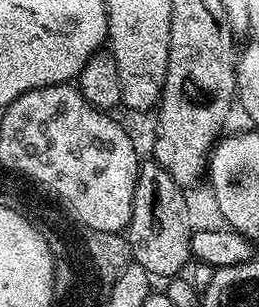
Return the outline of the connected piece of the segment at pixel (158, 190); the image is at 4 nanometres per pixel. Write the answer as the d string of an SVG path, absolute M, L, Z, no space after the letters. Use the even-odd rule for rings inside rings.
M144 162L139 169L137 185L133 193L133 213L129 221L129 245L131 258L141 264L153 277L175 277L185 264L192 262L191 253L191 211L187 208L184 188L160 163Z

